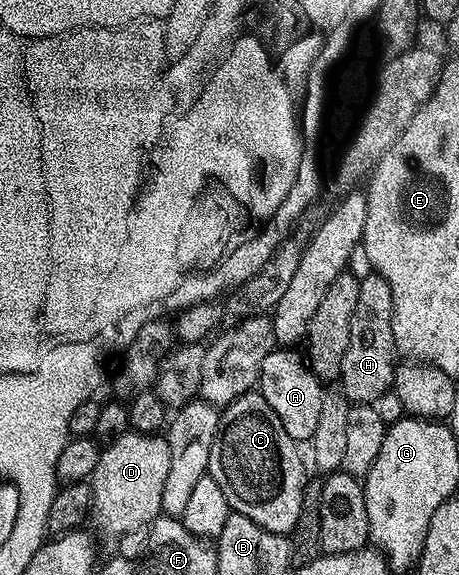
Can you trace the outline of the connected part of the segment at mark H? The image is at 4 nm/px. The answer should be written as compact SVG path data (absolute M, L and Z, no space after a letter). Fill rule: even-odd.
M374 273L359 280L357 309L353 309L349 329L349 349L341 361L341 391L355 405L373 405L382 394L392 390L397 366L393 341L393 297L389 285Z

